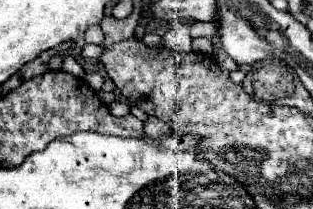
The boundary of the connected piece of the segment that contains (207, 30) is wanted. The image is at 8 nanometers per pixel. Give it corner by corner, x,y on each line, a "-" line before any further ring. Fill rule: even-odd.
194,21
194,23
190,23
190,35
192,37
208,37
208,39
212,39
214,25
206,25
206,23

